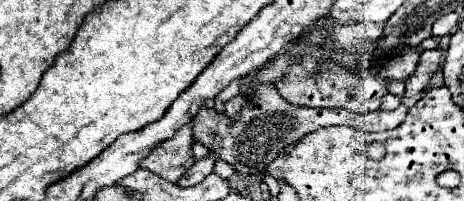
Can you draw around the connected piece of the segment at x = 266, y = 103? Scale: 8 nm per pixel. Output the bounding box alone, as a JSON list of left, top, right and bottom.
[193,84,407,178]

